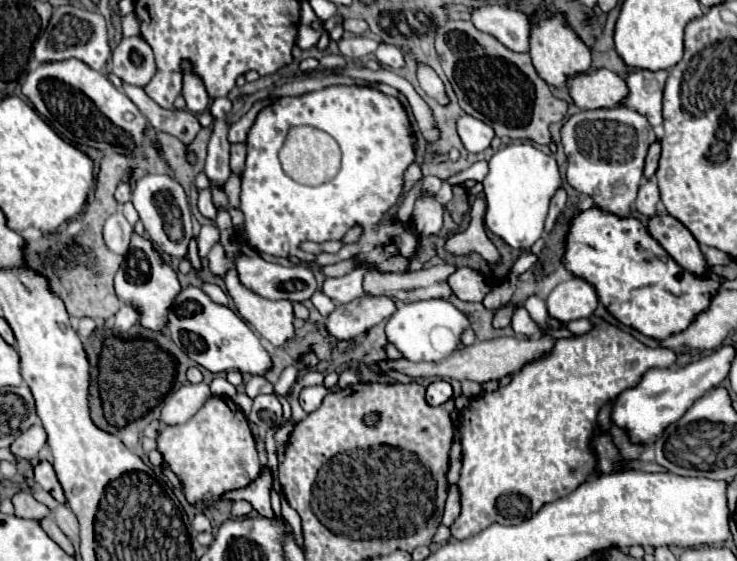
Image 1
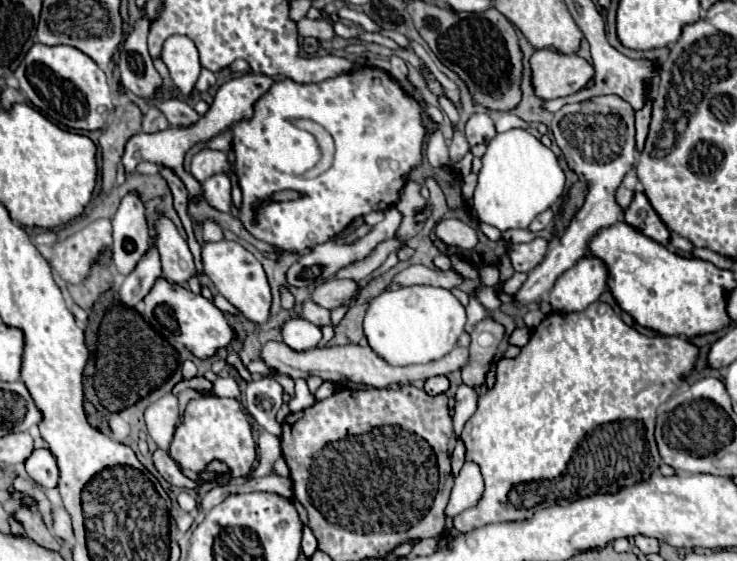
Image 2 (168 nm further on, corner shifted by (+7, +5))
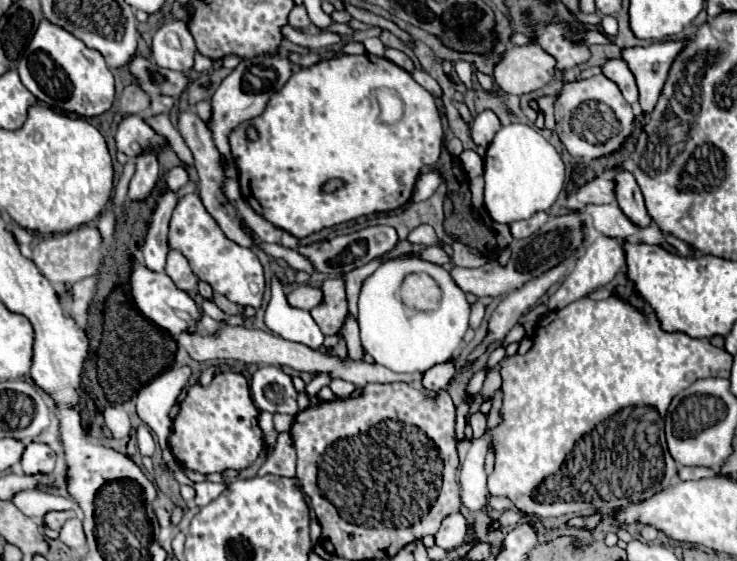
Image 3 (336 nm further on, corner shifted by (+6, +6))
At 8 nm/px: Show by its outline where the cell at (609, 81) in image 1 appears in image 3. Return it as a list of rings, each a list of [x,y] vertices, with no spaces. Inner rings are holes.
[[[538,44],[510,48],[496,66],[494,80],[510,94],[530,94],[556,76],[556,58]]]

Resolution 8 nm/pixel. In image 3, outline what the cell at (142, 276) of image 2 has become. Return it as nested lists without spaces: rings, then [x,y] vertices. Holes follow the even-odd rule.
[[[166,192],[152,214],[150,228],[142,246],[142,256],[144,256],[144,266],[148,270],[164,270],[166,266],[166,252],[168,252],[168,222],[170,216],[176,208],[176,194]]]

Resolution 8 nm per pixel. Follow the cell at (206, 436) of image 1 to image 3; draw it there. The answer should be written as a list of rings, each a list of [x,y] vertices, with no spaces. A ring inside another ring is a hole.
[[[222,372],[206,388],[200,384],[188,388],[186,398],[180,402],[180,412],[174,418],[168,446],[180,466],[200,474],[248,468],[264,450],[264,442],[258,426],[258,410],[246,378],[238,372]]]

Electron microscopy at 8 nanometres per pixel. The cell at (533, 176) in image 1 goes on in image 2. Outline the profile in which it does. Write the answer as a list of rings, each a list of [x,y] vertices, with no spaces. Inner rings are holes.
[[[509,129],[497,133],[487,145],[473,201],[481,223],[493,225],[499,231],[527,229],[539,213],[561,197],[563,189],[565,173],[555,153],[527,129]]]

